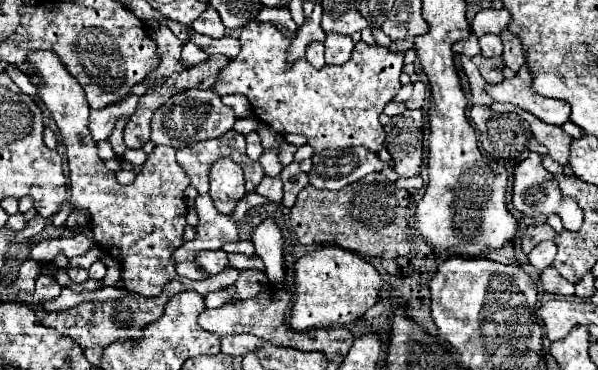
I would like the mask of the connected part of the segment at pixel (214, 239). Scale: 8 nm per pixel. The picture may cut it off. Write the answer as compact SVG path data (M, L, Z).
M198 195L196 197L196 211L200 217L200 233L192 243L184 243L184 247L174 251L174 261L194 261L200 251L208 249L222 249L224 243L238 241L238 227L236 223L214 211L214 203L210 201L210 195Z

